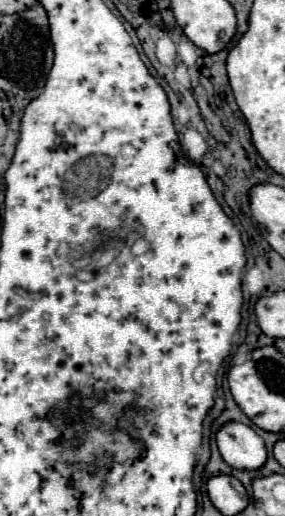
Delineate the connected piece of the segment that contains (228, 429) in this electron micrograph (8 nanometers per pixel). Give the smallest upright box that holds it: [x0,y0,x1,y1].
[216,422,266,470]

